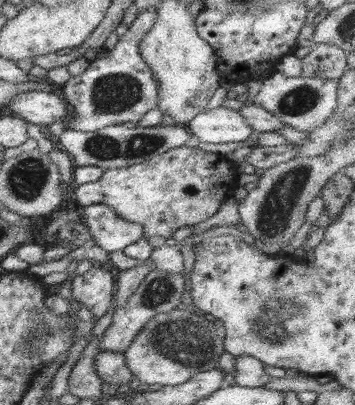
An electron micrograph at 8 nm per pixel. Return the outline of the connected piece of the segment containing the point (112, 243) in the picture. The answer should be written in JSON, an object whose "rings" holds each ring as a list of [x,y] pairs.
{"rings":[[[90,204],[80,208],[80,212],[90,237],[107,253],[123,251],[145,237],[143,227],[123,220],[106,204]]]}

